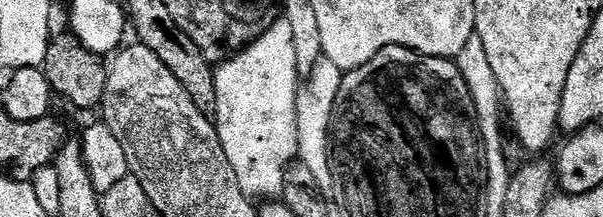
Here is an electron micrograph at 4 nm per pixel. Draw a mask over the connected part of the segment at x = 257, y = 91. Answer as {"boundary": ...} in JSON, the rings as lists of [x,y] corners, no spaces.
{"boundary":[[[280,18],[248,47],[222,61],[215,68],[217,86],[217,110],[213,117],[215,129],[219,131],[219,141],[237,174],[237,182],[246,196],[258,198],[279,198],[287,168],[299,155],[299,135],[297,134],[297,98],[301,87],[301,77],[297,70],[297,54],[293,47],[293,29],[285,18]]]}

